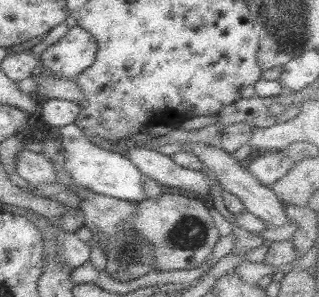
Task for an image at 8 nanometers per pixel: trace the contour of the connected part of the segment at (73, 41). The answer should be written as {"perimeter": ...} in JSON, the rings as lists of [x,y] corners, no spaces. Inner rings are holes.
{"perimeter":[[[74,26],[63,39],[48,47],[39,60],[53,72],[54,77],[75,81],[95,61],[97,51],[95,37],[83,27]]]}

